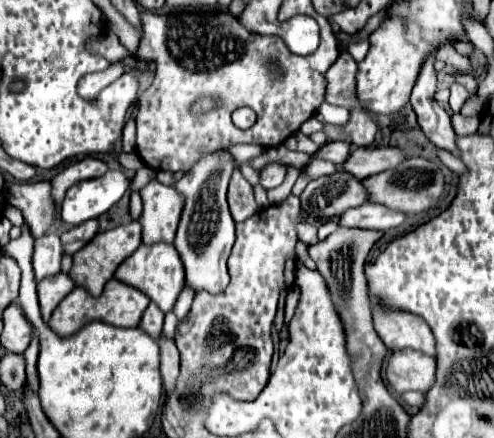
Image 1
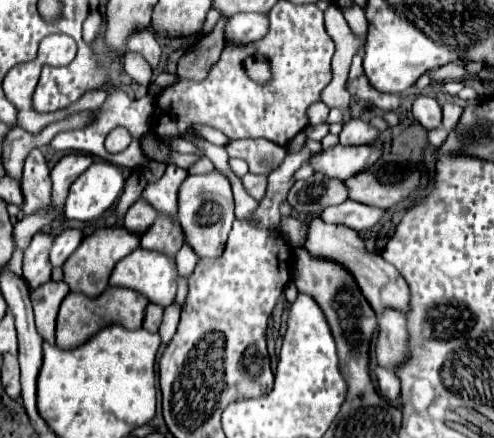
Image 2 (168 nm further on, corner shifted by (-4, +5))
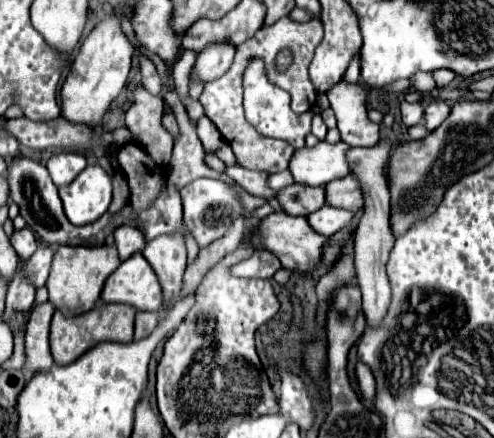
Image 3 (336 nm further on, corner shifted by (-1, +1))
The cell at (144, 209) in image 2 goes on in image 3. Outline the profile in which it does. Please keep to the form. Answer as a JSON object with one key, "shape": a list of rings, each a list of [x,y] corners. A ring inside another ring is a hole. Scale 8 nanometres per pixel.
{"shape":[[[120,226],[116,232],[114,232],[114,244],[116,244],[116,250],[120,254],[120,260],[126,260],[130,258],[132,254],[136,252],[142,252],[144,250],[144,236],[140,234],[140,230],[132,228],[132,226]]]}

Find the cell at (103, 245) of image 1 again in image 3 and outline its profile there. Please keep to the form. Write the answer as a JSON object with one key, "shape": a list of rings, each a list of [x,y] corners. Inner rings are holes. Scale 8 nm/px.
{"shape":[[[58,246],[54,252],[56,256],[52,258],[52,272],[46,280],[48,300],[64,316],[80,316],[92,310],[100,300],[106,278],[120,266],[118,250],[114,246]]]}

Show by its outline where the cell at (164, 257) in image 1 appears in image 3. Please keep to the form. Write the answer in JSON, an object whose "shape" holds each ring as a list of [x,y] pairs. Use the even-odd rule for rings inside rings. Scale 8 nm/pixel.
{"shape":[[[140,252],[124,260],[120,268],[112,272],[102,288],[102,302],[128,304],[136,310],[160,312],[162,288],[152,266]]]}

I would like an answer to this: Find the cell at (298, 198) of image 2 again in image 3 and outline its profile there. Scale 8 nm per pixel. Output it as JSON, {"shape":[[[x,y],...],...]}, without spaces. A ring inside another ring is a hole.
{"shape":[[[290,184],[278,190],[278,202],[286,214],[292,216],[308,216],[326,204],[322,186],[306,186],[306,184]]]}

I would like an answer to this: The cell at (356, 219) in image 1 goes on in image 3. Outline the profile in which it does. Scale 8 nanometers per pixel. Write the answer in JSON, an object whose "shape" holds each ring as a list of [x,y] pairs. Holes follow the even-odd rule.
{"shape":[[[324,206],[324,208],[320,208],[308,216],[308,224],[312,226],[312,230],[320,232],[322,236],[332,236],[334,232],[346,228],[350,224],[352,216],[354,214],[348,210]]]}

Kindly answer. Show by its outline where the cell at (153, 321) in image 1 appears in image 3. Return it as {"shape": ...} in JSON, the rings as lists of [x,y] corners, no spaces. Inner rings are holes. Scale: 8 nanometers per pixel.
{"shape":[[[138,312],[136,324],[134,324],[134,340],[142,340],[152,334],[152,330],[158,326],[158,314],[156,312]]]}

